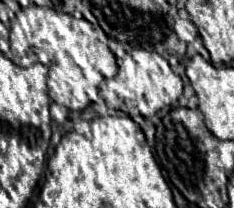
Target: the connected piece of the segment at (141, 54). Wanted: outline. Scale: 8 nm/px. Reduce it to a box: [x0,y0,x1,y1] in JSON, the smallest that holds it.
[99,50,183,118]

